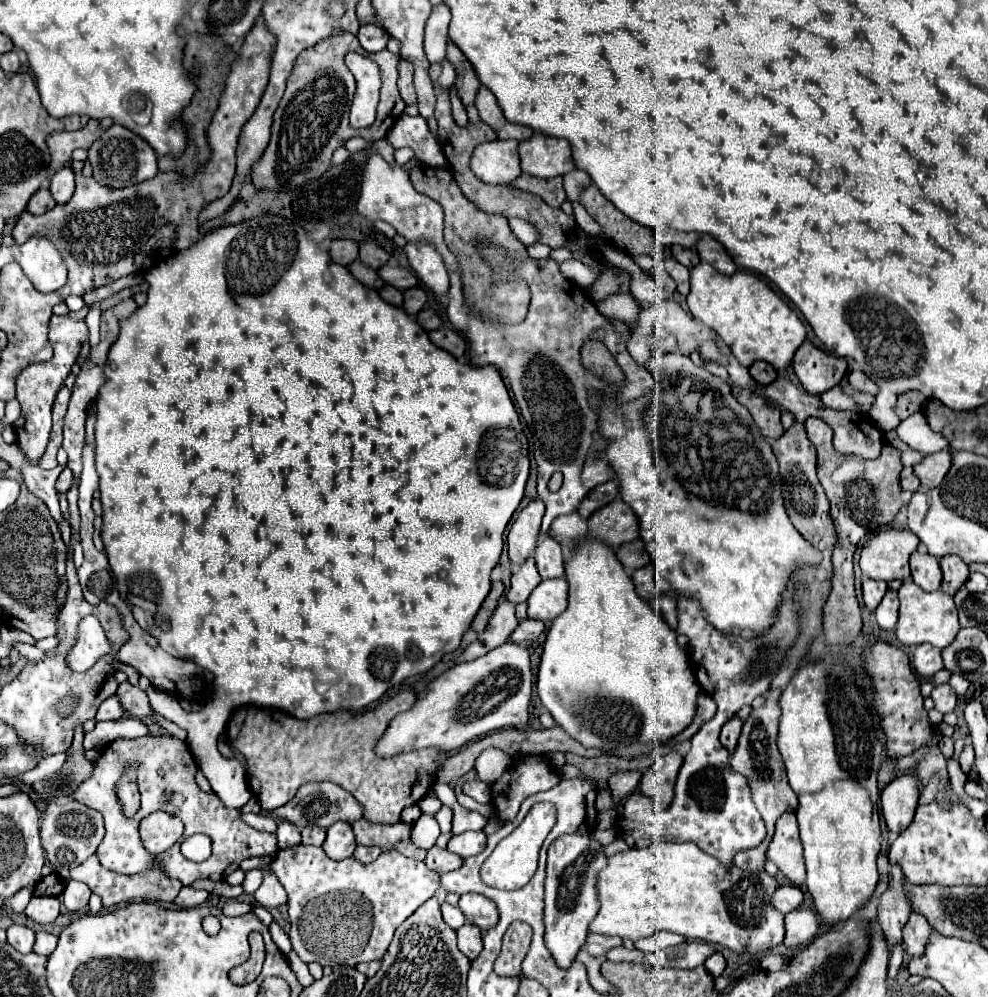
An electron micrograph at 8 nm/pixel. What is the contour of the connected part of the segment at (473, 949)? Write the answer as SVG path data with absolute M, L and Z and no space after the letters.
M462 925L458 931L458 949L472 961L480 955L482 951L482 933L476 925Z

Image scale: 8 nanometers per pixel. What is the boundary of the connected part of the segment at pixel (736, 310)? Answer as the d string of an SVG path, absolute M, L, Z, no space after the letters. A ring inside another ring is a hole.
M698 263L690 271L690 293L688 293L686 301L688 301L688 309L690 309L692 317L702 321L710 329L714 329L744 367L750 367L754 361L762 359L762 361L768 361L770 365L774 365L776 369L784 369L792 361L798 345L806 339L806 329L804 329L802 321L798 319L798 315L762 279L758 279L756 275L752 275L748 271L736 271L732 277L726 277L726 275L718 273L712 265Z

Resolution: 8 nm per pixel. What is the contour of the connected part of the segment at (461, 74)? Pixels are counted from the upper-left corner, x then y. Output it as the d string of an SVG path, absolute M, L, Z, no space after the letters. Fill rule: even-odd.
M448 41L446 59L448 59L448 61L454 65L454 69L456 69L456 81L454 81L454 85L450 87L450 91L454 91L454 93L462 99L464 107L474 105L476 95L478 95L478 89L480 89L480 81L478 81L478 77L476 77L476 73L474 73L474 69L472 69L470 61L468 61L468 59L464 57L464 53L462 53L458 47L454 47L450 41Z

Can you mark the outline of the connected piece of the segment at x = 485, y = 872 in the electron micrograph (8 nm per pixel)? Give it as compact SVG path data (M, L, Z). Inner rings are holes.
M547 802L534 805L528 811L526 819L516 827L516 831L512 831L508 837L504 837L496 845L492 855L482 863L482 869L480 869L482 881L490 887L496 887L496 889L520 889L522 885L526 885L530 881L530 877L534 877L534 873L536 873L538 851L540 851L546 835L555 825L556 818L557 811L554 809L554 805Z

